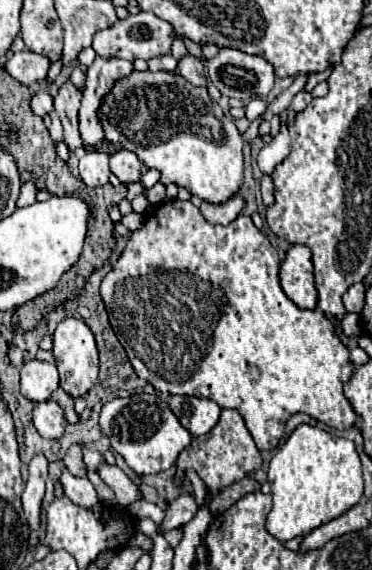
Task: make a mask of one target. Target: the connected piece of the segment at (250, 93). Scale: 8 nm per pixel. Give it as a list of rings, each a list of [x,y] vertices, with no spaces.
[[[219,49],[219,55],[215,59],[209,59],[207,65],[209,79],[211,83],[227,97],[237,97],[237,99],[265,99],[267,93],[273,89],[275,73],[273,65],[261,57],[261,55],[249,55],[237,49]]]

